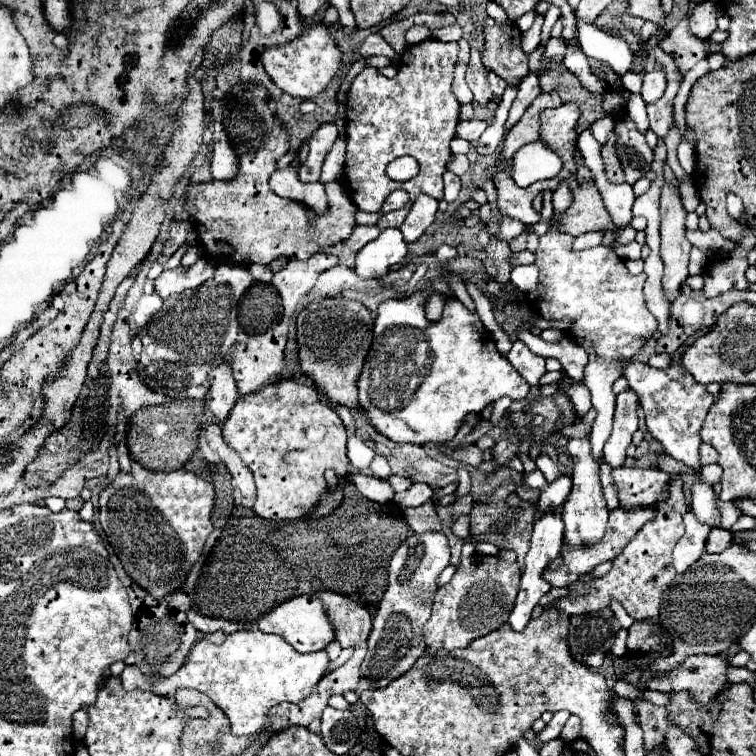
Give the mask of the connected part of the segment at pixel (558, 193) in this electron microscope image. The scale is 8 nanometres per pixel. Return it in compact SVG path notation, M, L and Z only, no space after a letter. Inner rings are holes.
M562 183L562 185L554 191L554 215L566 211L566 209L570 207L570 203L572 203L572 193L570 193L568 185Z

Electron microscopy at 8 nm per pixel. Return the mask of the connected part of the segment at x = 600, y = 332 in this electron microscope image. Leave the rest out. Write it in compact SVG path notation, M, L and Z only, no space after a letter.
M550 229L540 237L536 249L536 265L540 269L540 281L532 293L532 307L544 319L572 317L576 321L574 329L568 333L580 347L586 349L590 361L584 371L584 385L592 393L592 405L598 417L592 423L592 453L596 461L602 459L602 447L612 431L614 415L614 391L612 383L620 377L620 359L634 357L648 337L658 329L656 317L648 311L644 303L644 281L646 275L630 275L624 261L614 253L612 247L594 247L584 251L572 249L572 235Z

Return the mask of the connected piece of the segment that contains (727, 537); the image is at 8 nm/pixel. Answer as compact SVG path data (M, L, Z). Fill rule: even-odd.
M712 529L710 535L708 535L708 541L706 541L706 551L708 553L720 553L720 551L724 551L730 545L732 545L730 531L726 531L726 529Z

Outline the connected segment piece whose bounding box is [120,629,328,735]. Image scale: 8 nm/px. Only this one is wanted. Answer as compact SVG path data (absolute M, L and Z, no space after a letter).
M250 629L228 635L222 645L214 645L206 639L200 639L192 647L186 665L182 665L170 677L148 677L136 665L128 665L120 679L124 689L148 691L150 685L150 691L162 697L172 695L178 689L196 689L208 695L228 715L234 735L254 735L264 725L270 707L284 701L298 703L300 699L304 699L324 677L326 665L326 651L302 655L288 647L288 643L282 637Z

